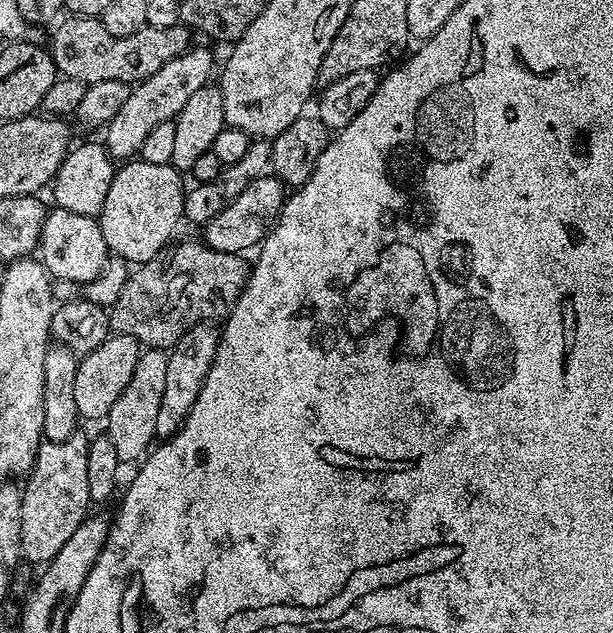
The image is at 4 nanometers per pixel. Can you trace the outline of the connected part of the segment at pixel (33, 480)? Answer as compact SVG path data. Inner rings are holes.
M77 430L62 442L44 440L41 443L34 466L22 484L22 550L25 561L37 566L49 564L54 554L66 546L70 534L74 534L89 515L90 489L86 483L88 442L89 437Z

